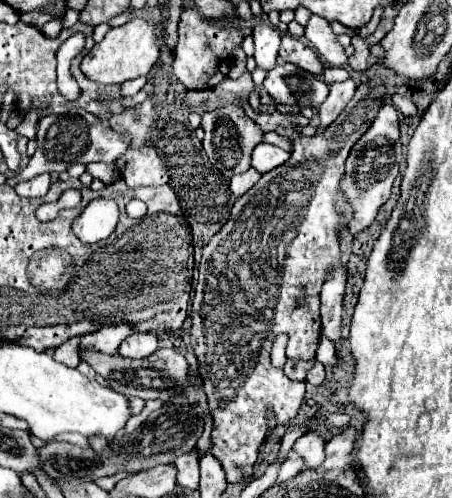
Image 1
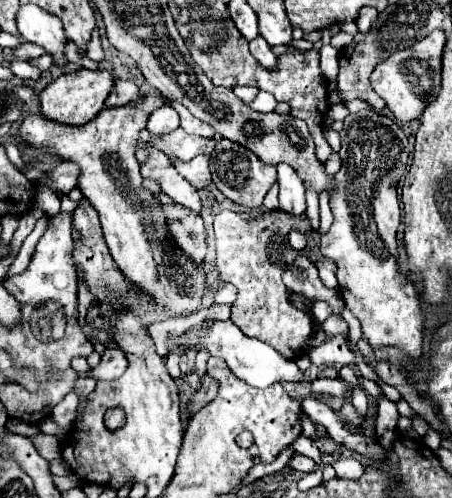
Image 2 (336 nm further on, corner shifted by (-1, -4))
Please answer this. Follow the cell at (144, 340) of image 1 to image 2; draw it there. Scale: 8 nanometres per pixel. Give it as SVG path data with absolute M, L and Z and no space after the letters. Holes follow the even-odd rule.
M106 349L98 367L94 367L90 371L90 375L94 379L104 379L104 381L114 381L118 379L124 371L128 369L128 361L126 355L120 349Z

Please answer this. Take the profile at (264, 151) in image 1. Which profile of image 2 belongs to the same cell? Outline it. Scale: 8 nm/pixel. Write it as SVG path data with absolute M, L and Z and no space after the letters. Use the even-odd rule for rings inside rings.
M278 163L278 185L280 185L280 209L300 215L306 211L304 199L304 183L294 173L294 167L286 163Z

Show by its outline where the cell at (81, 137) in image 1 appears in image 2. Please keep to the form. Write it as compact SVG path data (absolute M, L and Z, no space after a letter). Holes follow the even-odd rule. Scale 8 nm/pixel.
M160 107L152 113L152 135L166 135L178 129L178 113L172 107Z

